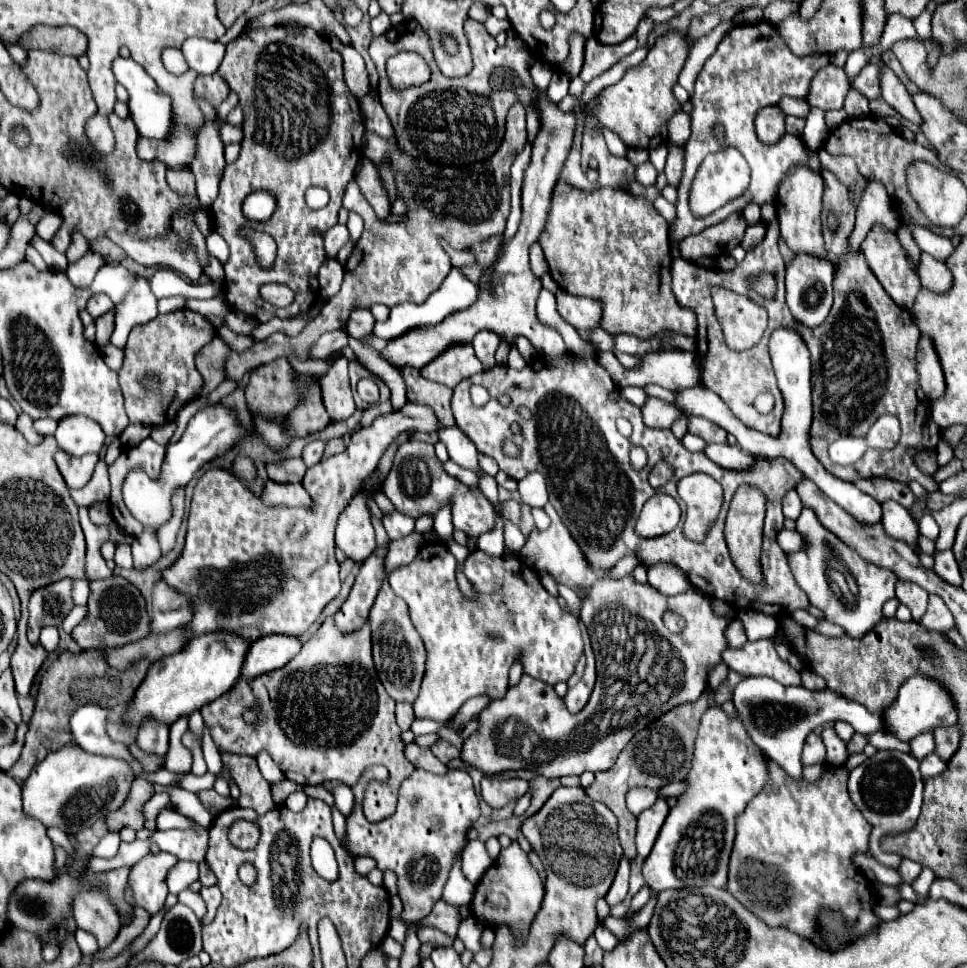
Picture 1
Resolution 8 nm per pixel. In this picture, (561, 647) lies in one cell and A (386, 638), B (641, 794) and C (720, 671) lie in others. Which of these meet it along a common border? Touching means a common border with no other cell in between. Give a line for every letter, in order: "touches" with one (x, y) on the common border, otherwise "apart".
A: touches (415, 630)
B: apart
C: apart

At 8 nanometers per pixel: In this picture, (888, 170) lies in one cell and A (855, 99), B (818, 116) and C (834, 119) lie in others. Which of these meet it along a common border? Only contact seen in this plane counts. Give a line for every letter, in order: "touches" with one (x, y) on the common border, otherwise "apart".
A: touches (861, 117)
B: touches (826, 138)
C: touches (840, 124)

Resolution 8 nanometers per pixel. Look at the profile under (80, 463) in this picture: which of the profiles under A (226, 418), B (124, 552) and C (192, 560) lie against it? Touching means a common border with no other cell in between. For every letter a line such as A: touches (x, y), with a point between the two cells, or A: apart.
A: apart
B: apart
C: apart

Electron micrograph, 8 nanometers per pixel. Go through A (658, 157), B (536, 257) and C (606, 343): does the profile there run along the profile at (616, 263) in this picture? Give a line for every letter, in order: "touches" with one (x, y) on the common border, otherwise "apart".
A: apart
B: touches (544, 256)
C: touches (605, 330)

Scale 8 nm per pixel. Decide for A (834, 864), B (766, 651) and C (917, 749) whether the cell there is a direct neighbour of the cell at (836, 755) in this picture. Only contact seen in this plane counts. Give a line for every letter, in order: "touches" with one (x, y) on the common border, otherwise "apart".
A: touches (833, 765)
B: apart
C: apart

